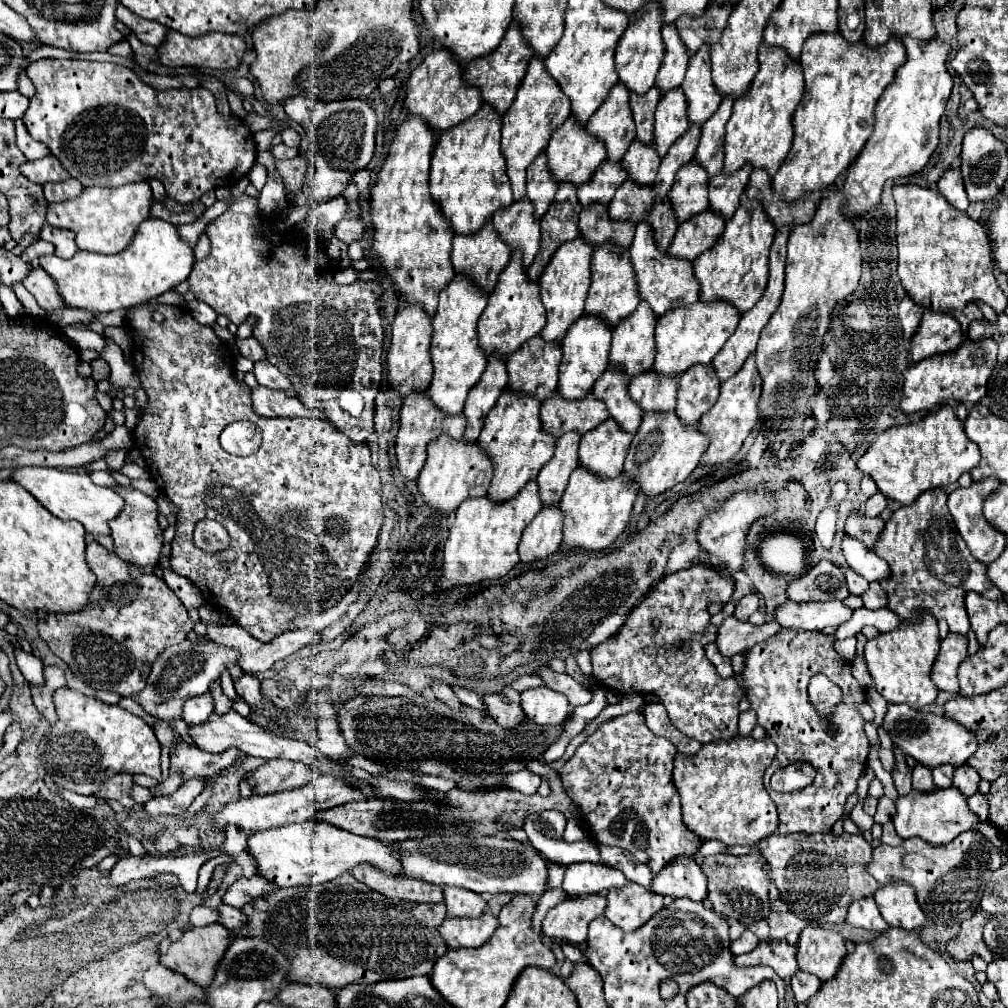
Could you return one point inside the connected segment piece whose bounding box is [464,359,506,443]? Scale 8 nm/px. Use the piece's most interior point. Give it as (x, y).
(485, 393)

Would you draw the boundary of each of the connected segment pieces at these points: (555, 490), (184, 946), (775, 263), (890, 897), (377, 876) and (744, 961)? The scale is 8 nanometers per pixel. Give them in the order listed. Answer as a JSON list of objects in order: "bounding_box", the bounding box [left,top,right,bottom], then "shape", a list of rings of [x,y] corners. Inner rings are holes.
[{"bounding_box":[538,435,580,507],"shape":[[[562,435],[556,439],[552,459],[538,473],[538,491],[542,507],[558,505],[568,485],[570,473],[578,467],[578,443],[580,435]]]},{"bounding_box":[160,925,230,987],"shape":[[[208,925],[208,927],[192,927],[184,933],[182,939],[174,941],[164,955],[160,955],[160,963],[168,969],[184,975],[186,979],[194,981],[198,987],[208,987],[214,979],[214,971],[222,961],[226,949],[230,945],[230,931],[222,925]]]},{"bounding_box":[714,231,788,381],"shape":[[[778,231],[776,233],[776,239],[772,243],[772,249],[770,249],[770,279],[768,279],[768,287],[762,295],[762,299],[746,313],[740,317],[740,323],[734,331],[734,335],[726,341],[726,347],[722,347],[722,351],[714,357],[714,371],[716,371],[716,377],[722,381],[730,379],[734,373],[740,371],[740,367],[744,365],[744,361],[756,351],[756,343],[758,343],[758,337],[760,337],[760,331],[766,327],[768,319],[772,317],[772,313],[778,309],[780,305],[780,297],[782,297],[782,291],[784,291],[784,265],[786,265],[786,243],[788,243],[788,235],[786,231]]]},{"bounding_box":[874,883,926,931],"shape":[[[894,883],[894,887],[880,887],[874,893],[878,909],[890,927],[902,927],[906,931],[920,931],[926,925],[926,915],[914,899],[914,889],[906,883]]]},{"bounding_box":[354,867,442,903],"shape":[[[354,867],[354,879],[368,885],[372,891],[378,891],[390,899],[402,899],[410,903],[440,903],[442,887],[418,879],[390,879],[374,867]]]},{"bounding_box":[734,939,798,985],"shape":[[[786,939],[782,941],[760,941],[758,947],[750,953],[744,955],[734,955],[734,965],[738,967],[746,967],[746,965],[770,965],[782,979],[786,985],[790,985],[792,975],[798,971],[798,963],[796,963],[796,947],[788,945]]]}]

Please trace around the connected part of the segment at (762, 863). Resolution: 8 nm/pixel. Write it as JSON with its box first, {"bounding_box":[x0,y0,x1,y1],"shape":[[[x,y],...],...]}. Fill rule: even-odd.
{"bounding_box":[700,853,770,925],"shape":[[[762,853],[732,857],[732,855],[710,855],[700,863],[706,879],[708,879],[708,899],[714,905],[714,911],[724,919],[732,917],[744,925],[752,925],[770,915],[770,867]]]}

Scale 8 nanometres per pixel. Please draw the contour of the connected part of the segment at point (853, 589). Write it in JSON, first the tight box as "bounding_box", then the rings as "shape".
{"bounding_box":[846,571,868,595],"shape":[[[848,571],[846,573],[846,581],[848,581],[848,589],[852,595],[864,595],[868,591],[868,583],[866,579],[858,577],[854,571]]]}

